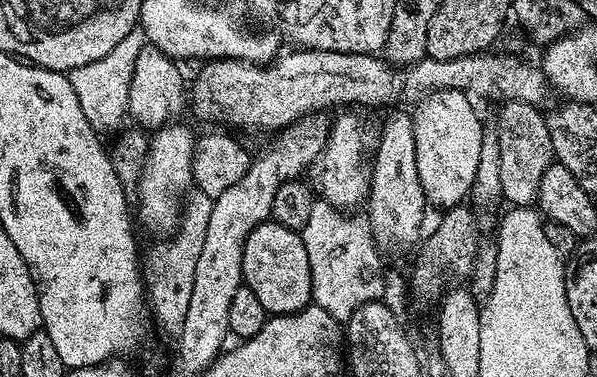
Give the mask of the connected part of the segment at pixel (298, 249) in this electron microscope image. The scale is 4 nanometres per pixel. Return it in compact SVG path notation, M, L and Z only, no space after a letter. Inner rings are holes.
M271 220L258 224L248 236L242 248L243 285L258 296L262 308L269 315L298 314L312 302L312 277L310 256L306 256L306 244L297 231L282 228Z

